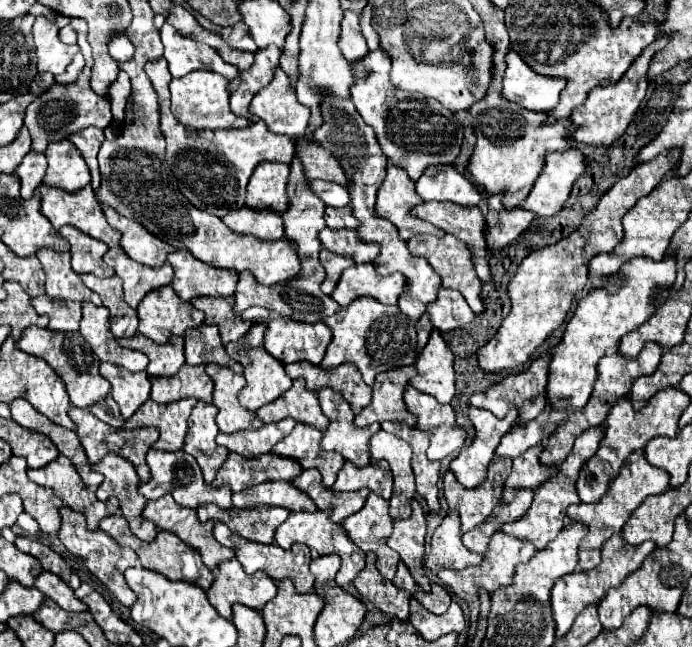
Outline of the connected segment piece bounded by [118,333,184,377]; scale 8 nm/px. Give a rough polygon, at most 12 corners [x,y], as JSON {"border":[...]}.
{"border":[[138,333],[122,337],[122,347],[150,359],[152,377],[172,377],[184,365],[184,339],[166,345]]}

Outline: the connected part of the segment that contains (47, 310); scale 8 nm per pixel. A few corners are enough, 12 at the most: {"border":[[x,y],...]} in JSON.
{"border":[[40,295],[32,299],[52,331],[78,331],[80,303]]}

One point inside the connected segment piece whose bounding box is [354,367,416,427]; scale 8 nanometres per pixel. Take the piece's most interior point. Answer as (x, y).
(387, 405)

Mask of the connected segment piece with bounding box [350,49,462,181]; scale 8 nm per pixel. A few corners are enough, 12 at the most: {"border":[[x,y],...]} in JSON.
{"border":[[380,49],[352,61],[350,97],[382,153],[416,181],[452,165],[462,123],[392,89]]}

